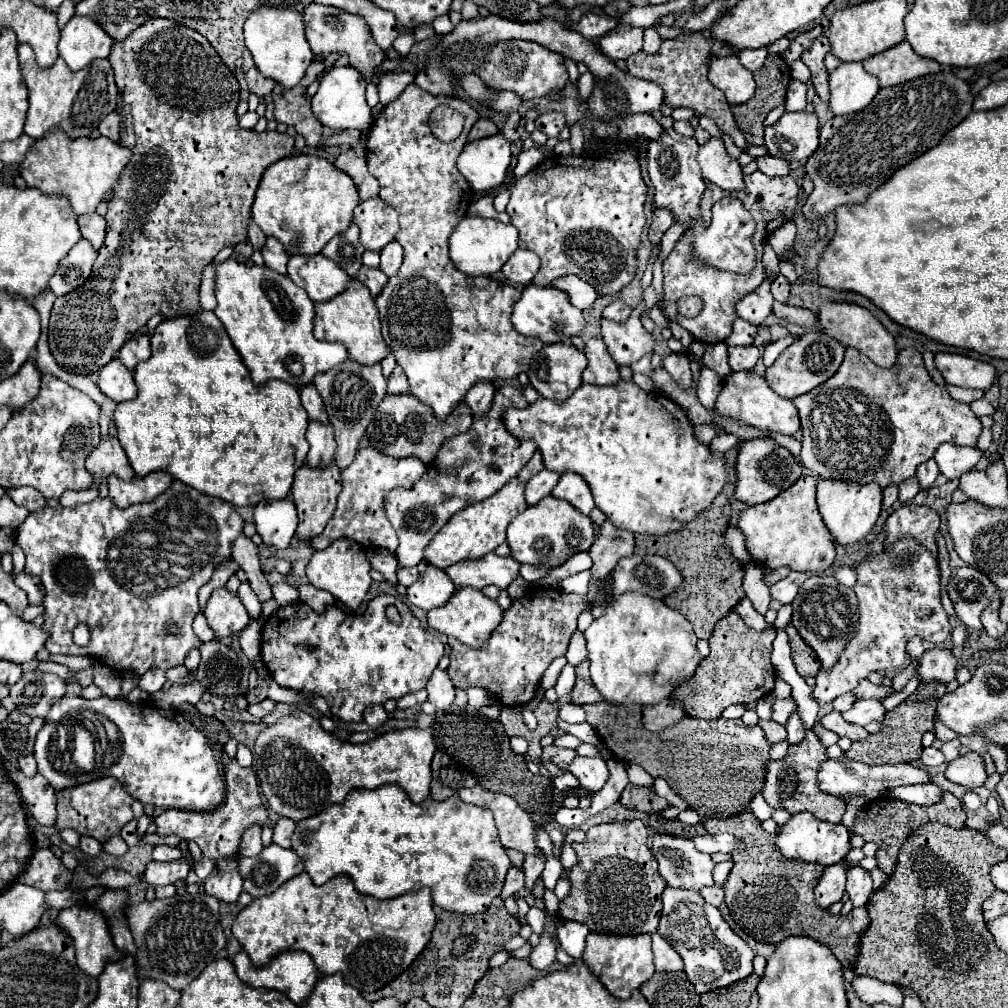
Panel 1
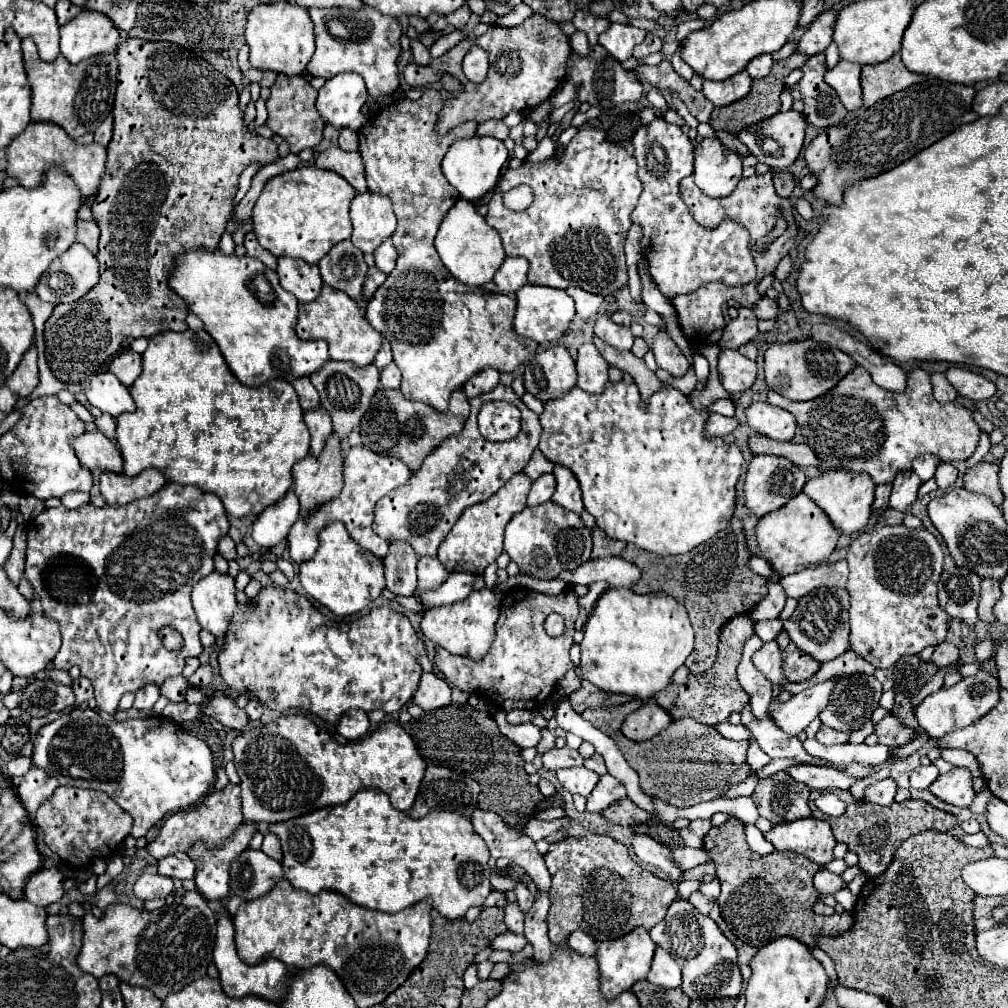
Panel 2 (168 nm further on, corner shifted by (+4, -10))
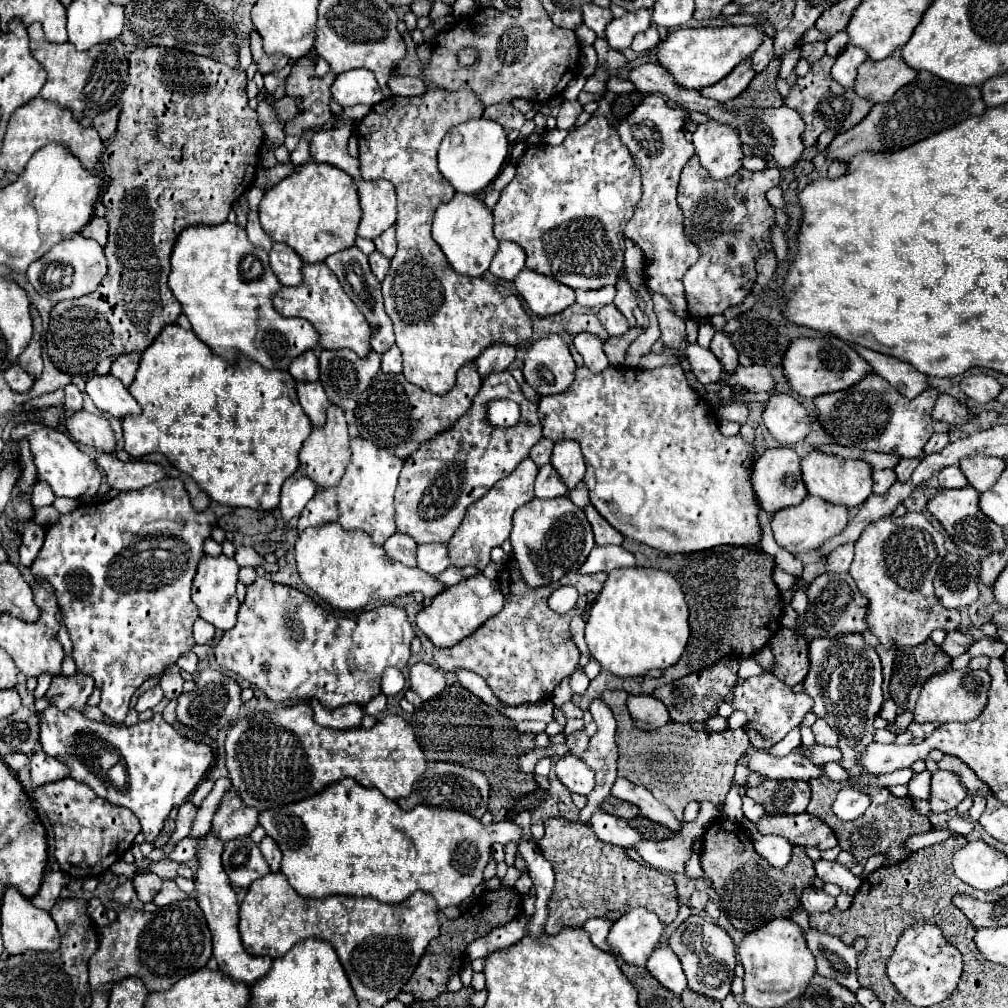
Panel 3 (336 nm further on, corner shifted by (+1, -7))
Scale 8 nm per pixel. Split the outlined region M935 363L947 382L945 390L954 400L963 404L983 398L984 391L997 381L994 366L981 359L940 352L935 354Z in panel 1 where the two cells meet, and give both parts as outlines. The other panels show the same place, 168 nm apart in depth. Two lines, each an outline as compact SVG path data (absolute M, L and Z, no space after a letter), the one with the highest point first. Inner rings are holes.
M940 352L935 354L935 363L947 385L985 391L997 381L994 366L981 359Z
M947 385L945 390L948 390L948 393L954 400L963 402L963 404L970 404L975 400L980 400L984 396L984 391L978 389L966 389Z

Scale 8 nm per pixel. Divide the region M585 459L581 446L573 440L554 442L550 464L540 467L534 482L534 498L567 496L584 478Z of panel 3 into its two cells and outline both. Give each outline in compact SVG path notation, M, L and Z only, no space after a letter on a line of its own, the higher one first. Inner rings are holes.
M573 440L554 442L550 464L558 471L569 491L582 481L586 472L581 446Z
M551 464L540 467L534 482L534 498L553 499L567 496L569 490Z

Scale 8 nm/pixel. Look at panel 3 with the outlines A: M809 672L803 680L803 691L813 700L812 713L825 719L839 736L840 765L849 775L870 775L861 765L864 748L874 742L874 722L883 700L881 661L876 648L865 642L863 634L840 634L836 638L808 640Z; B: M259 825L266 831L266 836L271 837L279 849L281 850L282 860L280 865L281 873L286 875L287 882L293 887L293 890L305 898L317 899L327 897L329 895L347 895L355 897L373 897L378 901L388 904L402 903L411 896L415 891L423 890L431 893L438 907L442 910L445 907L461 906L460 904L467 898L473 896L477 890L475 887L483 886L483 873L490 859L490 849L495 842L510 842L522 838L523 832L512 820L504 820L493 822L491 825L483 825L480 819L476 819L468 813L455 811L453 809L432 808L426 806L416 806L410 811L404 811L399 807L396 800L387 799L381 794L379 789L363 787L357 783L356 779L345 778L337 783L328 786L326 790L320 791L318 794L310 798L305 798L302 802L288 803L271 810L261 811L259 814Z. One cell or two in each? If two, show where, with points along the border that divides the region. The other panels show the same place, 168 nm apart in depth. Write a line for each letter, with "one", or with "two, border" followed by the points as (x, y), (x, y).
A: one
B: one

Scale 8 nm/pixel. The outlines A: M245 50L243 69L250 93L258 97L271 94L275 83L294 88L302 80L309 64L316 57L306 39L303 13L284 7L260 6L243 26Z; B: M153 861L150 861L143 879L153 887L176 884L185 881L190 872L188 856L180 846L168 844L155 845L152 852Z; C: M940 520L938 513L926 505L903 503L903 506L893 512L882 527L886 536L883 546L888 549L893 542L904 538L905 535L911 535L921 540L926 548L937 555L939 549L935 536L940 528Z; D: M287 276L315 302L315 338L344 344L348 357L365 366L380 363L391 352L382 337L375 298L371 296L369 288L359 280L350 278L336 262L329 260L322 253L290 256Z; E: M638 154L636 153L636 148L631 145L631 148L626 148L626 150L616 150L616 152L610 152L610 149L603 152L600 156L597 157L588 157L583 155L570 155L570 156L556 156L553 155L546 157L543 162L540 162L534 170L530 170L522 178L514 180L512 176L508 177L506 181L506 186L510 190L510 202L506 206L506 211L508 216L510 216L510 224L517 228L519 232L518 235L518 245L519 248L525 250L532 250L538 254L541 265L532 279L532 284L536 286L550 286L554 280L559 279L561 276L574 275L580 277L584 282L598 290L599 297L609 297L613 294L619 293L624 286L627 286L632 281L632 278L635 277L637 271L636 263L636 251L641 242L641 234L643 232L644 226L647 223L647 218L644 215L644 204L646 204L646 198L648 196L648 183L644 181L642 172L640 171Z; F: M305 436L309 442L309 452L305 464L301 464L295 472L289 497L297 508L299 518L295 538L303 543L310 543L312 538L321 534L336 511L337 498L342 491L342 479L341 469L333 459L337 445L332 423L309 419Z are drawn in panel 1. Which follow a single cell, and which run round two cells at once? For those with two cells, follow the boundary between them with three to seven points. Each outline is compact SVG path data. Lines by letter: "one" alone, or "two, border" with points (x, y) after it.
A: two, border (245, 49), (249, 52), (254, 65), (275, 82)
B: two, border (153, 861), (184, 859), (187, 862)
C: one
D: two, border (353, 279), (337, 295), (315, 303)
E: one
F: two, border (333, 459), (323, 466), (314, 467), (305, 463)

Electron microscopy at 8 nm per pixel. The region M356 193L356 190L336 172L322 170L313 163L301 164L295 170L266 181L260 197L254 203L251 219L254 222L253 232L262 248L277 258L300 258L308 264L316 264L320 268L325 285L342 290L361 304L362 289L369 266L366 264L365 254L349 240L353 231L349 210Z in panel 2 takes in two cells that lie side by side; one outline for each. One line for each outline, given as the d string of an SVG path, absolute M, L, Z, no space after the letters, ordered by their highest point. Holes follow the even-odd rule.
M301 164L295 170L290 170L274 176L266 181L260 197L253 206L251 216L253 232L258 244L277 258L289 257L300 258L308 264L318 265L318 261L331 250L336 244L351 238L353 231L350 219L350 205L356 196L356 190L350 184L329 170L322 170L312 164Z
M351 240L336 244L326 256L318 261L325 285L342 290L361 304L362 289L366 278L367 266L365 254Z

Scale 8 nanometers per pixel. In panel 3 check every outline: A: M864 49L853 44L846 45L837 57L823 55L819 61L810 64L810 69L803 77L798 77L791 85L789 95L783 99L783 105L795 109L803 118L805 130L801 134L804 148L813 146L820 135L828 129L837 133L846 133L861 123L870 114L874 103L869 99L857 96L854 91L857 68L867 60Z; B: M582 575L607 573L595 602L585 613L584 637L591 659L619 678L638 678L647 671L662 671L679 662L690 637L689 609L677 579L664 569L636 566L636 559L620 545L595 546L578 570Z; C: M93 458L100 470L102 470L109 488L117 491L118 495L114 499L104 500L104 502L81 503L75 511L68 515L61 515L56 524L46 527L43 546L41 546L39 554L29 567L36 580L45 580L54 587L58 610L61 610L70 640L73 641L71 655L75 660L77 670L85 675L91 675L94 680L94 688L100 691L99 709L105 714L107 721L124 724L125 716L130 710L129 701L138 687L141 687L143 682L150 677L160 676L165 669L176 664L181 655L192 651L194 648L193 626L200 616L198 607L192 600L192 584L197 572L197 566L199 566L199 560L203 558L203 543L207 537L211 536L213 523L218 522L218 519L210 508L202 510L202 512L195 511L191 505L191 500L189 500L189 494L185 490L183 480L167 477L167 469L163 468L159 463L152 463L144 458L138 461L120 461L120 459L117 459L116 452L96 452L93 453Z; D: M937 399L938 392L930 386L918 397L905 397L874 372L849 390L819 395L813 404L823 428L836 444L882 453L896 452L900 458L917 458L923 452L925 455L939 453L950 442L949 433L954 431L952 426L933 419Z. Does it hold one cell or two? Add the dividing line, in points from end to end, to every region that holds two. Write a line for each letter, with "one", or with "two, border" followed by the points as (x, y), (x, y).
A: two, border (836, 57), (830, 66), (830, 76), (840, 84), (853, 88)
B: two, border (635, 566), (621, 566), (607, 573)
C: two, border (165, 475), (157, 482), (149, 485), (118, 492)
D: two, border (948, 433), (944, 431), (935, 432), (923, 445), (922, 449), (924, 451)

